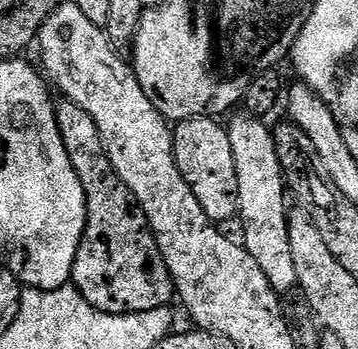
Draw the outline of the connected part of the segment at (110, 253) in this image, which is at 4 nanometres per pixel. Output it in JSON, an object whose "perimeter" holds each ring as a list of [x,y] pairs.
{"perimeter":[[[65,98],[58,102],[62,112],[55,109],[54,113],[56,122],[62,120],[58,127],[60,134],[66,132],[64,150],[68,150],[68,158],[86,195],[86,229],[76,254],[73,287],[93,308],[109,312],[112,316],[157,313],[157,308],[164,307],[176,296],[174,280],[166,280],[170,271],[162,257],[158,239],[146,221],[138,199],[110,165],[106,146],[98,148],[100,130],[96,122],[86,120],[88,110],[78,112],[81,107]]]}

